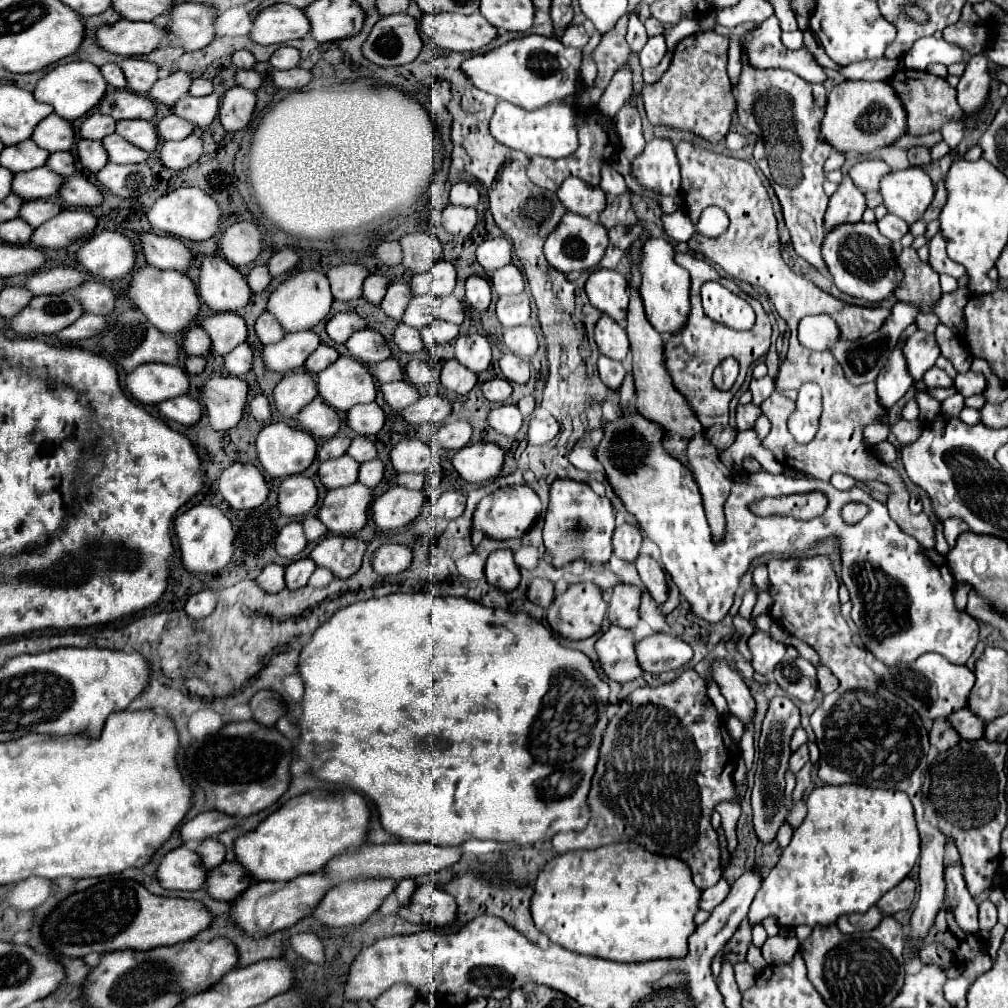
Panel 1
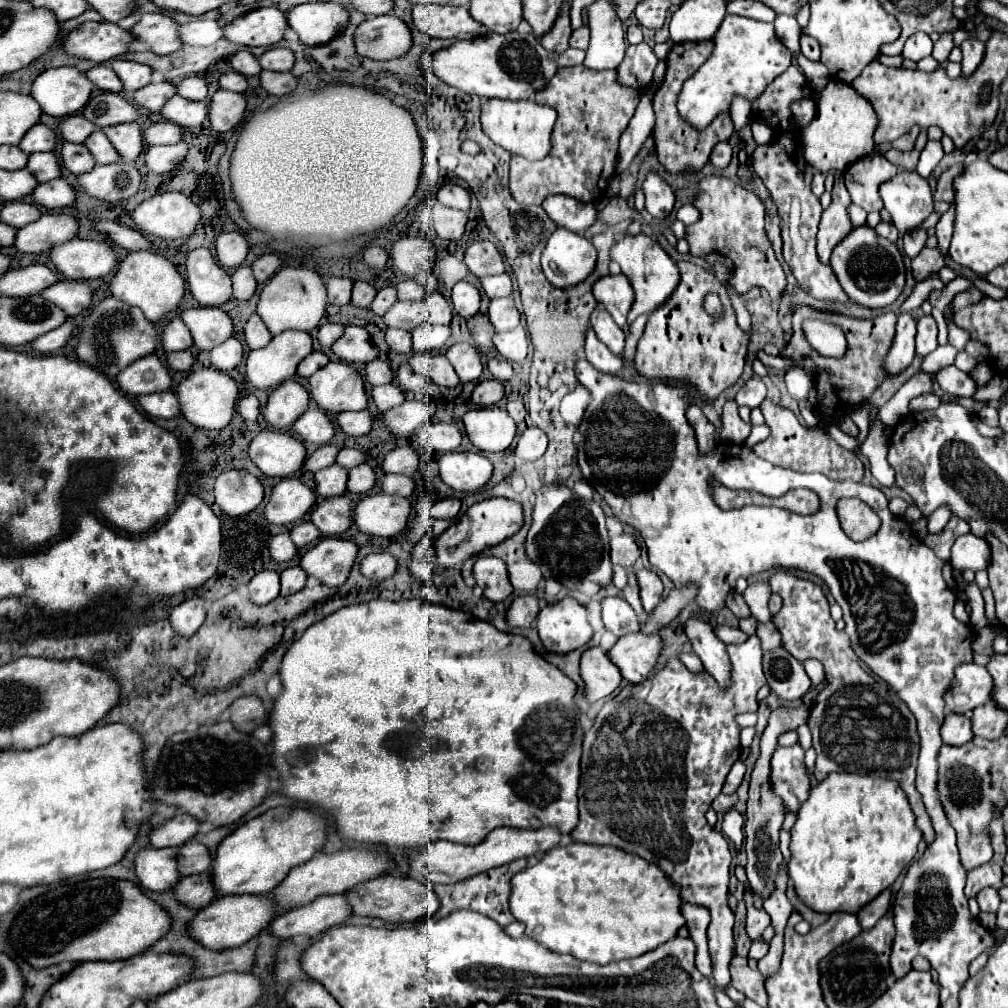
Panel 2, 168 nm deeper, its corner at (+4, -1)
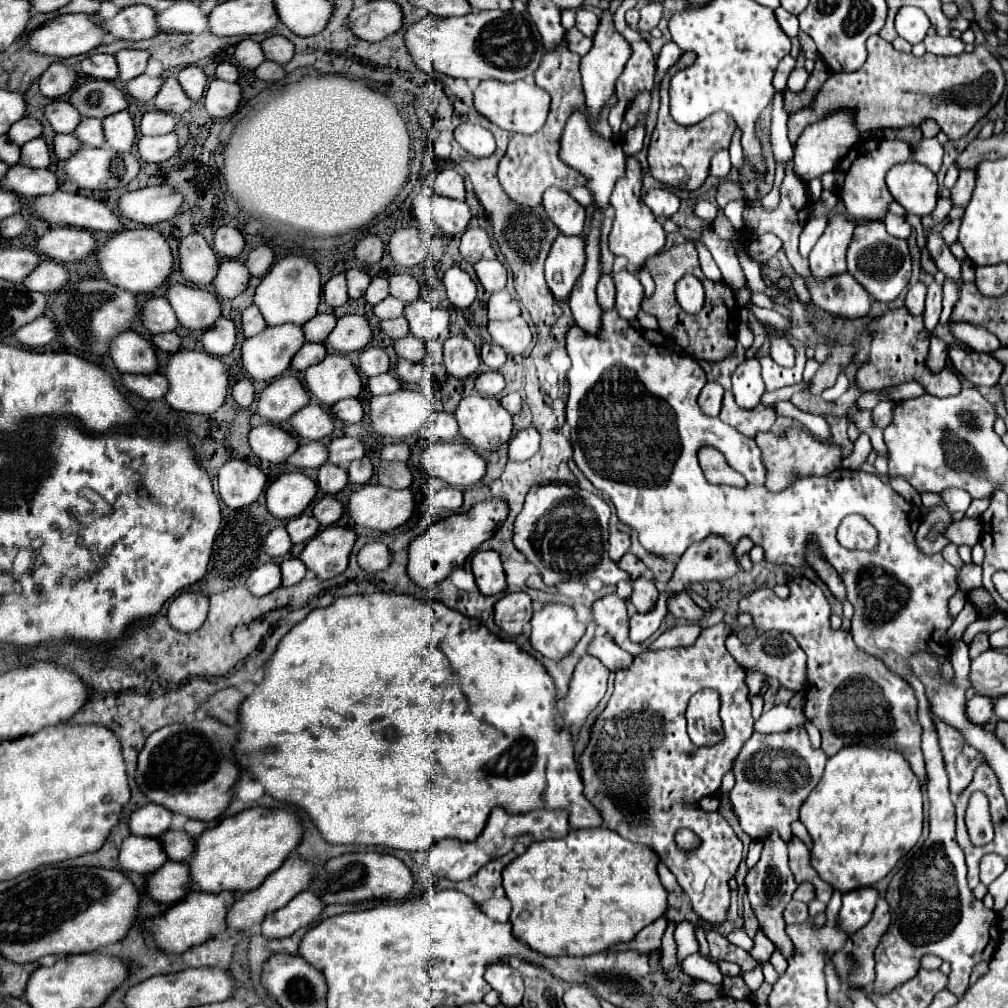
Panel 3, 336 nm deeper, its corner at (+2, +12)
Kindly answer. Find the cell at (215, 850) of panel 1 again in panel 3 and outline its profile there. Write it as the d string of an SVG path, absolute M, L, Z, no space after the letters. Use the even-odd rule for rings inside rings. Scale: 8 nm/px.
M166 831L162 845L170 861L188 861L194 855L194 839L186 831Z

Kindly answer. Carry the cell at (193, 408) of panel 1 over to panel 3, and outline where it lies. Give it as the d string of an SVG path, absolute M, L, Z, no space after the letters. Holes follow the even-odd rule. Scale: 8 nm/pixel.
M122 375L122 383L128 391L140 395L142 399L156 401L168 393L168 379L164 375Z

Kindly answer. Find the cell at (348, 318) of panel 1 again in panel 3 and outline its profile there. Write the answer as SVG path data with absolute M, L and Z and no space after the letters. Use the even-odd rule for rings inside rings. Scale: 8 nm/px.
M332 313L328 315L316 315L308 323L304 323L304 335L306 341L322 343L330 335L330 331L336 327L336 317Z

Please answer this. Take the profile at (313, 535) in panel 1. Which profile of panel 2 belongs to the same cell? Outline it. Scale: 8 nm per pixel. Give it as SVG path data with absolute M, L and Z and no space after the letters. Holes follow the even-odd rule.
M300 522L290 530L290 538L296 544L296 548L302 548L306 544L312 544L320 538L320 530L312 522Z

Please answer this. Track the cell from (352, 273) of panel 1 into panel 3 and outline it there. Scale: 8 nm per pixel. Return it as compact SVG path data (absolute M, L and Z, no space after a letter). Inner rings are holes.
M338 273L324 285L324 299L330 307L344 305L348 301L348 287L346 287L346 275Z

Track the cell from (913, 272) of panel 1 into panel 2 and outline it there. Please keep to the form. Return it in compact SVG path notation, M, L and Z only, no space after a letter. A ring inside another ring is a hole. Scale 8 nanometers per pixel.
M924 248L916 258L912 258L912 274L916 282L922 282L930 272L938 272L946 266L946 256L938 248Z

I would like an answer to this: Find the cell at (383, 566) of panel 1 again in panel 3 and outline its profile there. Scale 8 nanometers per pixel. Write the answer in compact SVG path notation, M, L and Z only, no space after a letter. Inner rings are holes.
M380 541L366 543L358 551L358 565L368 573L376 573L376 571L386 569L390 565L390 549L388 549L388 545L384 545Z

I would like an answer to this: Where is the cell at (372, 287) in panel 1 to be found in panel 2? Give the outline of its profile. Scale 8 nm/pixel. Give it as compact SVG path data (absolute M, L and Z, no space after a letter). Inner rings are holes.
M354 282L354 288L352 288L352 304L354 306L360 306L360 308L368 308L370 302L374 300L376 296L376 290L372 284L368 282Z

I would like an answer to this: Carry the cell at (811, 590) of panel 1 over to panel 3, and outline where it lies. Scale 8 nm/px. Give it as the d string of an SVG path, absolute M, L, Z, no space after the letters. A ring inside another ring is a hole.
M790 575L786 585L790 587L790 597L778 599L772 589L759 588L740 599L738 611L752 615L756 631L786 629L808 655L808 683L812 691L806 695L804 715L822 733L822 751L832 757L852 743L896 749L910 763L920 785L924 785L926 771L920 751L922 729L916 717L916 697L908 683L890 673L884 663L856 647L850 631L830 627L830 603L816 583L804 575ZM840 677L850 677L848 697L842 697Z

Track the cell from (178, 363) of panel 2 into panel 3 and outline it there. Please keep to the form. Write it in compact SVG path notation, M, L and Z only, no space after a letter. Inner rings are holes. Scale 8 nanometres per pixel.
M160 333L160 335L154 335L152 337L152 341L154 341L154 345L158 347L158 349L162 349L162 351L166 351L166 353L176 353L178 349L180 349L180 335L178 333Z

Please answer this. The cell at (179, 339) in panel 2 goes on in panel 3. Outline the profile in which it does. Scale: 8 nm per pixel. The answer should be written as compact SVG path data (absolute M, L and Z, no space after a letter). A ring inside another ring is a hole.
M152 297L146 301L142 307L142 323L152 335L174 331L180 325L166 297Z

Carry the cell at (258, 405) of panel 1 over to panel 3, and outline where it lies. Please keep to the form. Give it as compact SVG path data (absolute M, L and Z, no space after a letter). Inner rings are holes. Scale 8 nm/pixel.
M240 379L234 387L232 387L232 397L236 399L236 403L240 407L250 407L250 403L254 401L254 385L250 379Z

